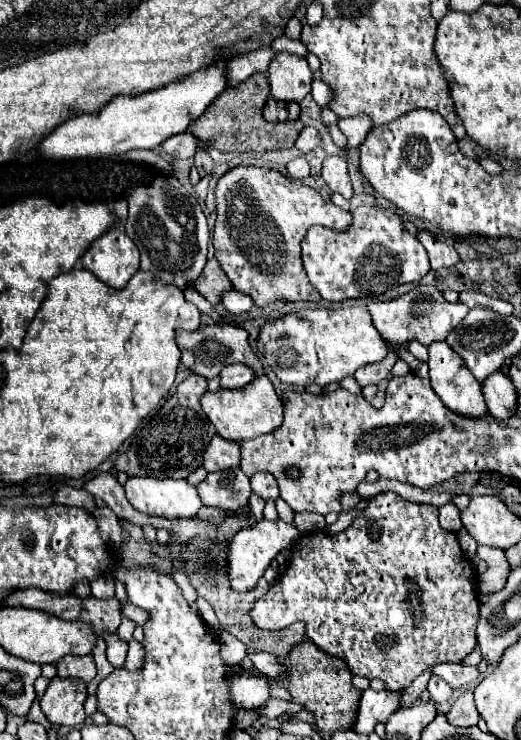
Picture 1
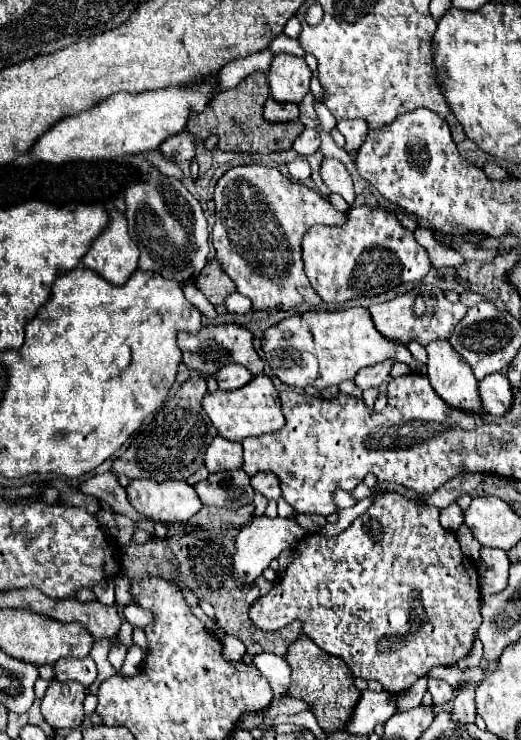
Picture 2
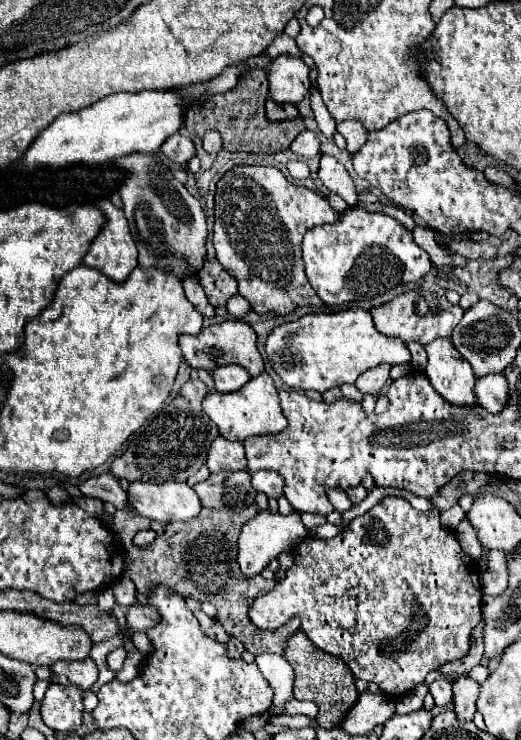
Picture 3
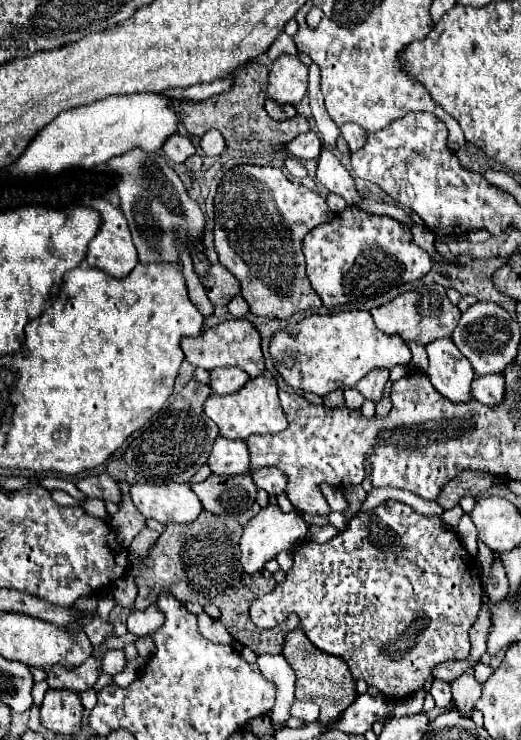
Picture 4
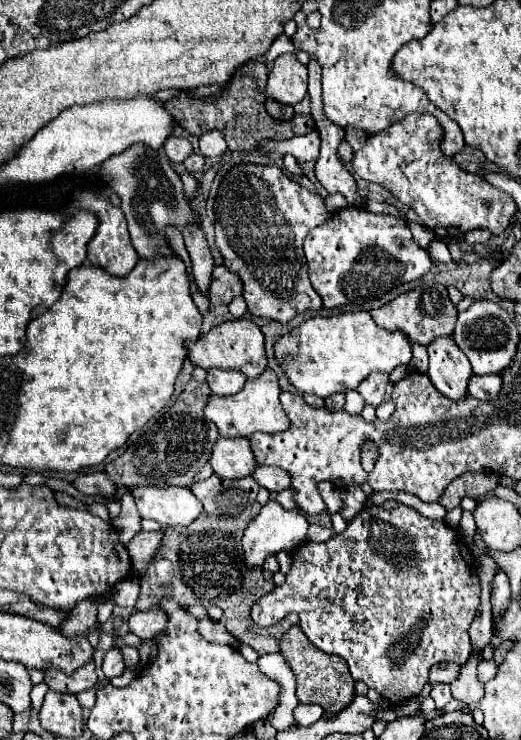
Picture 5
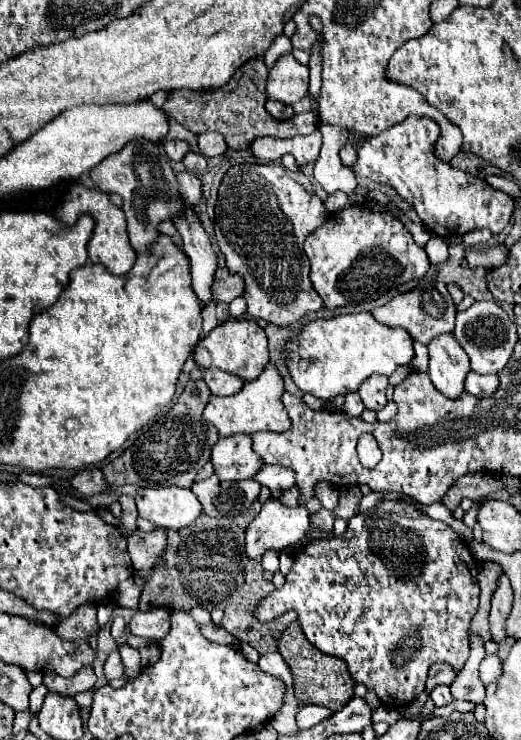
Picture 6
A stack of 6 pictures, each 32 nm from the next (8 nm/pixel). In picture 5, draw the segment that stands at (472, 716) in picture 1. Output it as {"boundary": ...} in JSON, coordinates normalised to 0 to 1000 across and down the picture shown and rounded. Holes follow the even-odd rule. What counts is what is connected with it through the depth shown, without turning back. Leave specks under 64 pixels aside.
{"boundary":[[[906,886],[894,900],[887,903],[883,914],[864,924],[868,927],[868,941],[887,949],[894,957],[914,951],[921,941],[929,941],[929,924],[914,919],[914,897],[921,895],[921,886]]]}

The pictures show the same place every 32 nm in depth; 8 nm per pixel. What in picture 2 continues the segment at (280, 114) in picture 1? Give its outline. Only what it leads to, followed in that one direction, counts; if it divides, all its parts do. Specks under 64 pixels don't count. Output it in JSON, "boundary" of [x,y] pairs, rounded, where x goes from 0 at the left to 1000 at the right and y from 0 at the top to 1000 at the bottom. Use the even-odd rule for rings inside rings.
{"boundary":[[[522,132],[511,135],[507,143],[507,157],[514,165],[553,165],[553,162],[572,162],[572,141],[557,138],[530,138]]]}

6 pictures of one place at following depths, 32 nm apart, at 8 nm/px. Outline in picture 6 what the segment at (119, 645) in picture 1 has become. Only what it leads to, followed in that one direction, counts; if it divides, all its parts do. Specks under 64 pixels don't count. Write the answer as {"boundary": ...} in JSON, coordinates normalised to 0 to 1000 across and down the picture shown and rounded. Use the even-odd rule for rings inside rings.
{"boundary":[[[219,878],[207,884],[203,895],[200,895],[200,911],[207,919],[219,919],[219,916],[230,916],[238,911],[238,897],[234,897],[234,889],[230,889],[230,881]]]}

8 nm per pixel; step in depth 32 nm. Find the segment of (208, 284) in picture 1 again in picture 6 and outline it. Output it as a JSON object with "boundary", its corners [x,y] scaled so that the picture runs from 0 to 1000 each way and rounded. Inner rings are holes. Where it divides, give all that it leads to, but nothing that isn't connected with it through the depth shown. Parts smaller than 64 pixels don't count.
{"boundary":[[[418,362],[407,384],[407,408],[445,408],[449,403],[468,397],[468,378],[461,373],[438,368],[434,362]]]}

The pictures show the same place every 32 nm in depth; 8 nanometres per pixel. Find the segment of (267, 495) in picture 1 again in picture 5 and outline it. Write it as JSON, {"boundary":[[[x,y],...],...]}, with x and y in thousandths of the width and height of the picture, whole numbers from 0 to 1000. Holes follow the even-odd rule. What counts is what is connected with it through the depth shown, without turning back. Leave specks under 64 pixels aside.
{"boundary":[[[499,630],[488,635],[484,646],[514,665],[541,665],[553,659],[553,638],[526,630]]]}

